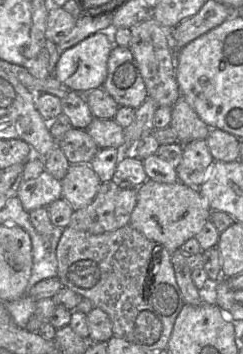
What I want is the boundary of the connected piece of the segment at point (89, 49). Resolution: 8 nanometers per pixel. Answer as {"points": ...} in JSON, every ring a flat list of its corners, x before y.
{"points":[[96,32,60,54,54,69,59,81,79,93,103,86,113,39,110,32]]}

